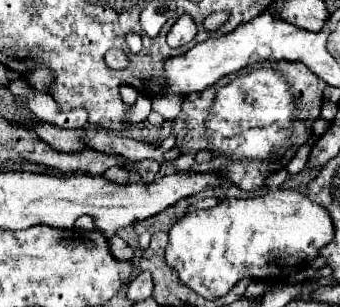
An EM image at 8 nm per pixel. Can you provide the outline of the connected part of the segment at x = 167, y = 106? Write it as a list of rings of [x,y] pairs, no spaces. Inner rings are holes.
[[[165,95],[165,97],[155,97],[153,99],[153,111],[161,113],[163,119],[173,121],[179,111],[181,111],[181,103],[183,103],[183,95]]]

